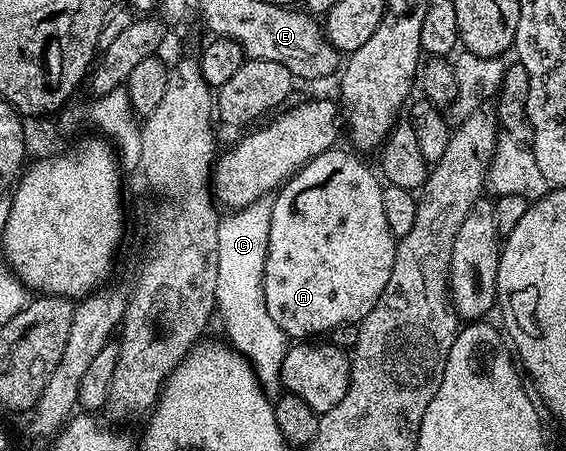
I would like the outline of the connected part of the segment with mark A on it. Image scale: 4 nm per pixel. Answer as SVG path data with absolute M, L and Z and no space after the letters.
M333 146L312 157L272 200L264 297L270 318L282 326L289 338L316 338L319 332L328 334L344 324L359 325L364 316L370 314L374 302L378 302L382 290L386 290L390 270L394 270L398 240L390 234L390 226L386 226L381 177L375 171L372 173L355 151L347 151Z

